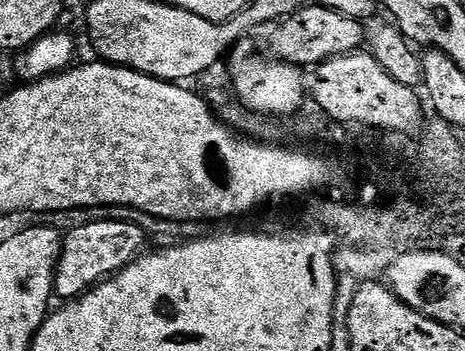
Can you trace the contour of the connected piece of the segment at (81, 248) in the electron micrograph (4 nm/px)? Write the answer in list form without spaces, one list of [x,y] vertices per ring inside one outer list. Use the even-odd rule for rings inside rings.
[[[107,219],[91,221],[64,234],[62,255],[55,269],[54,294],[63,301],[76,300],[110,276],[130,265],[145,250],[147,237],[144,229],[129,221]]]

